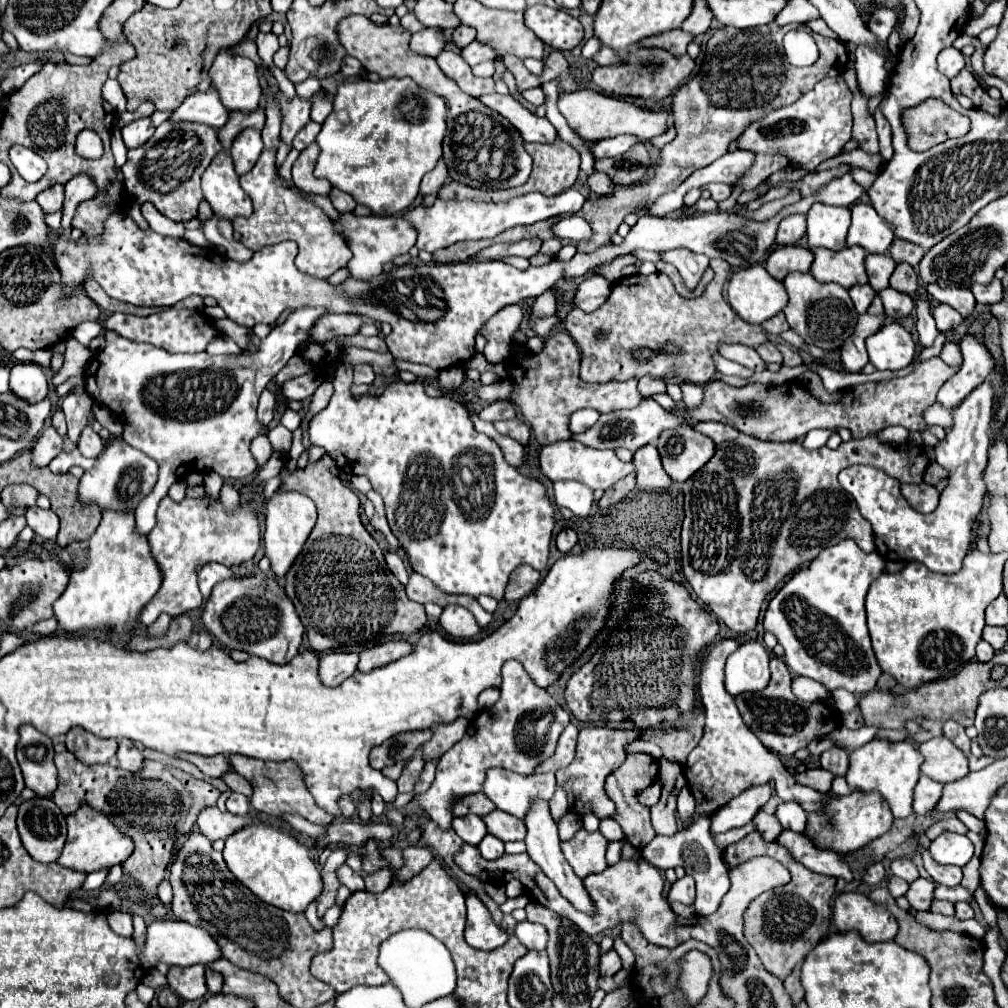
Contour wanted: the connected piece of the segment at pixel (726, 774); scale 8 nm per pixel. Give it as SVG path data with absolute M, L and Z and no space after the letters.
M727 638L712 646L712 650L702 658L700 662L700 676L698 676L698 694L700 694L700 702L704 706L706 712L706 728L704 728L704 736L700 740L700 744L690 752L688 760L686 760L686 778L688 784L692 786L692 794L696 798L696 814L694 820L698 816L710 816L712 812L716 812L720 806L724 806L726 802L730 802L732 798L740 796L746 788L750 786L758 786L758 784L766 784L770 780L775 782L775 792L784 801L795 801L799 803L806 812L816 812L820 810L822 804L822 794L812 790L812 788L799 785L794 780L793 775L782 764L782 760L772 754L768 748L764 748L764 744L756 738L756 734L752 734L752 730L748 730L748 726L744 726L744 720L740 718L740 712L736 710L734 698L730 698L730 694L726 694L724 688L724 664L726 658L740 646L735 638Z

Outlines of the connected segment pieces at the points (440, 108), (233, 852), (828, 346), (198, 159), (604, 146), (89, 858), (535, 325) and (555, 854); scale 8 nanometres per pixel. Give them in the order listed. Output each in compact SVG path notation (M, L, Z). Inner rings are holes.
M358 78L354 82L342 82L334 98L334 112L326 118L316 138L320 156L314 174L330 180L332 186L350 194L358 204L368 206L372 214L394 216L404 212L420 194L422 176L430 172L442 156L446 110L446 100L442 96L420 88L412 78L384 78L378 82Z
M258 822L250 824L226 840L224 860L230 872L262 902L288 912L304 912L310 902L322 894L322 876L310 858L310 848L298 842L294 836Z
M810 272L788 274L784 278L784 286L790 296L790 302L784 308L790 328L798 332L808 344L814 344L826 352L838 350L844 344L844 340L852 334L858 320L858 314L848 296L848 290L842 288L840 284L822 284Z
M164 122L144 146L128 150L128 162L122 166L124 186L138 204L152 202L166 218L188 222L196 218L202 200L200 176L220 150L216 128L200 122Z
M626 134L626 136L614 136L614 138L604 138L604 140L596 142L592 154L596 158L614 158L614 156L624 154L636 142L638 142L638 138L630 136L630 134Z
M82 804L76 812L68 816L68 840L58 858L58 864L80 872L96 872L106 866L122 864L132 854L132 850L134 850L132 838L120 834L118 826L106 814L100 814L92 806Z
M555 313L552 316L544 319L532 320L532 318L530 318L528 324L530 324L530 330L534 330L536 335L541 338L547 338L550 334L549 332L557 322L558 316L557 313Z
M538 798L536 802L532 802L532 806L530 806L530 810L528 810L524 822L526 822L526 828L528 828L528 834L526 834L528 856L544 870L544 874L558 886L560 894L574 904L574 908L578 908L578 910L582 910L582 912L592 912L592 910L594 910L594 904L592 904L592 900L588 898L588 892L584 890L582 880L574 874L574 870L568 866L568 862L566 862L564 856L562 856L560 838L558 838L558 824L556 824L556 820L554 820L552 814L550 814L548 802L544 802L544 800L540 800L540 798Z

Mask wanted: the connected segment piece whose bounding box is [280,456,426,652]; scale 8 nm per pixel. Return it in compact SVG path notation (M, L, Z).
M324 456L322 460L308 464L304 470L296 470L292 474L286 472L286 468L282 468L284 482L280 486L282 490L296 490L300 494L310 496L318 508L318 522L310 532L304 544L304 550L288 570L286 584L284 584L286 594L294 602L296 612L306 628L312 650L328 652L344 646L358 646L372 638L384 638L392 634L408 636L412 632L422 630L422 626L426 624L424 606L418 602L412 602L406 596L404 586L390 574L384 562L384 552L360 522L358 496L348 484L344 484L338 476L330 472L330 466L334 466L334 460L330 456Z

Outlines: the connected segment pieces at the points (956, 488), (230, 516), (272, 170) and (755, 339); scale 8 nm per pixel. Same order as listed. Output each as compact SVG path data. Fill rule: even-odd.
M986 380L954 410L954 426L934 448L934 460L950 472L950 478L940 496L940 504L932 514L920 514L910 508L900 494L900 482L876 466L848 466L840 472L838 478L842 488L854 496L862 516L872 522L876 552L884 560L914 560L940 574L954 574L962 568L962 560L972 544L972 524L986 496L982 472L986 468L988 448L992 442L990 426L992 388Z
M166 496L158 506L156 518L158 524L148 534L148 540L152 554L160 564L164 582L158 594L148 602L148 606L144 606L140 614L140 628L148 628L164 612L180 616L202 606L204 598L198 590L198 570L208 562L220 562L228 568L238 566L252 560L262 544L260 518L254 504L238 506L234 512L226 512L220 498L204 496L174 502Z
M276 148L264 150L256 166L240 178L240 186L252 198L254 212L248 218L232 220L234 230L242 234L242 244L250 250L260 250L264 246L276 244L280 240L298 242L298 268L316 278L330 278L336 270L344 268L352 258L352 250L346 240L334 228L332 220L322 212L320 206L302 198L300 194L286 188L276 174Z
M720 258L711 259L714 278L700 298L684 300L674 290L666 274L634 274L614 282L612 294L600 310L584 314L572 308L564 326L582 348L580 378L584 382L612 382L628 378L676 378L680 382L706 384L716 376L712 354L720 342L740 342L750 348L766 342L762 326L736 318L722 296L722 286L730 276L730 266ZM596 330L606 330L606 338L596 338Z

